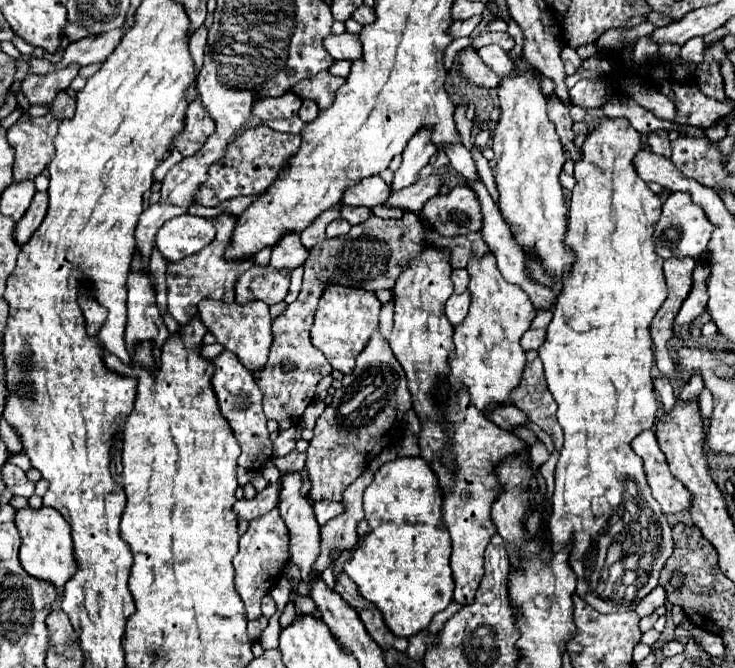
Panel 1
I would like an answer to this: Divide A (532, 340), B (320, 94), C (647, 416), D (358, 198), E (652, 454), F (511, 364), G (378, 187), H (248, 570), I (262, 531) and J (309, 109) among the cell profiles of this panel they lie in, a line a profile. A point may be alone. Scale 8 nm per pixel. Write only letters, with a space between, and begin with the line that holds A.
A
B
C
D G
E
F
H I
J

